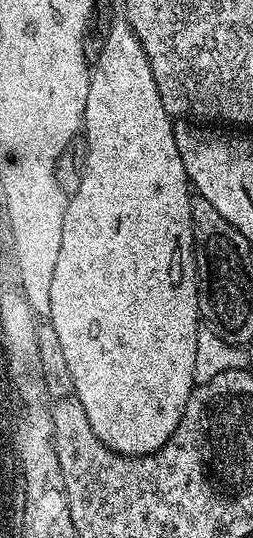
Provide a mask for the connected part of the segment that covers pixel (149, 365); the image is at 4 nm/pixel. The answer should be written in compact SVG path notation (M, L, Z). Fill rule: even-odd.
M126 19L115 21L107 29L103 37L103 46L99 49L99 58L94 58L90 66L91 82L89 95L83 108L82 132L87 132L87 154L83 157L83 174L79 177L79 186L67 198L67 208L63 210L63 230L61 231L61 247L57 251L57 263L53 263L53 279L49 283L49 320L60 340L61 351L65 355L65 363L72 375L74 396L79 398L81 407L85 407L85 415L89 415L89 423L101 440L116 453L142 455L154 453L167 442L169 435L179 425L181 415L185 411L187 400L191 397L195 380L195 348L199 342L201 318L199 316L199 283L195 271L195 254L193 246L195 236L191 226L191 199L193 190L186 177L171 177L167 169L182 170L181 155L177 155L175 127L173 117L167 113L161 101L149 59L142 49L142 43L131 29Z

